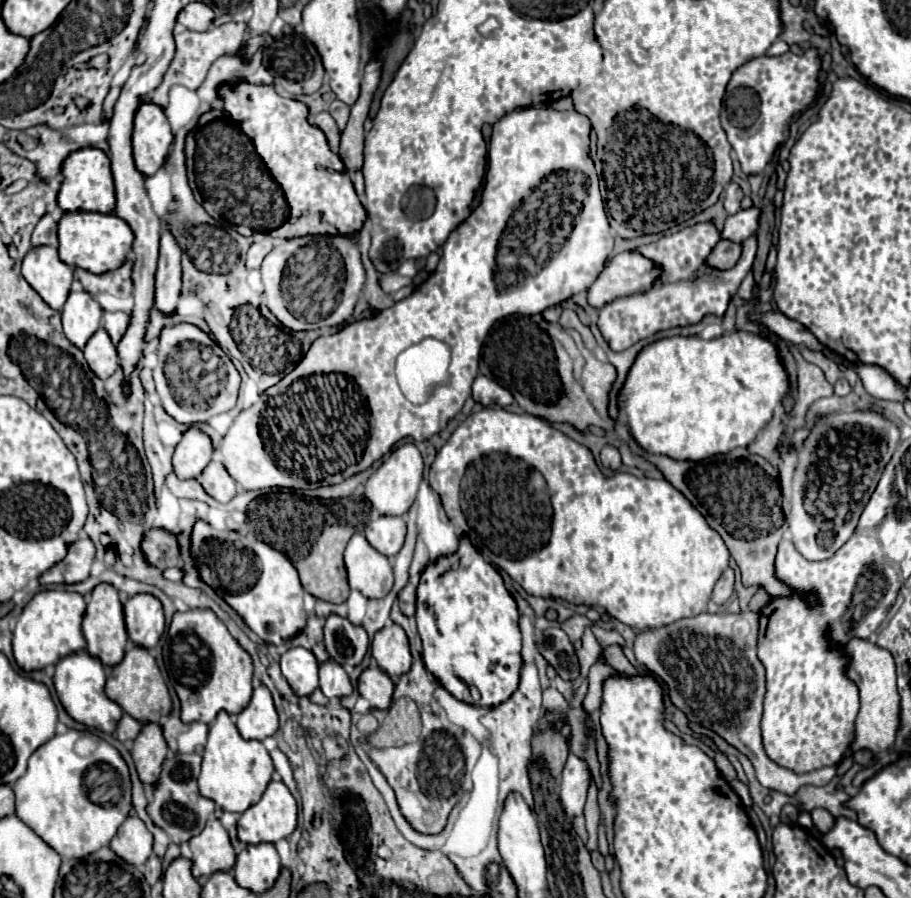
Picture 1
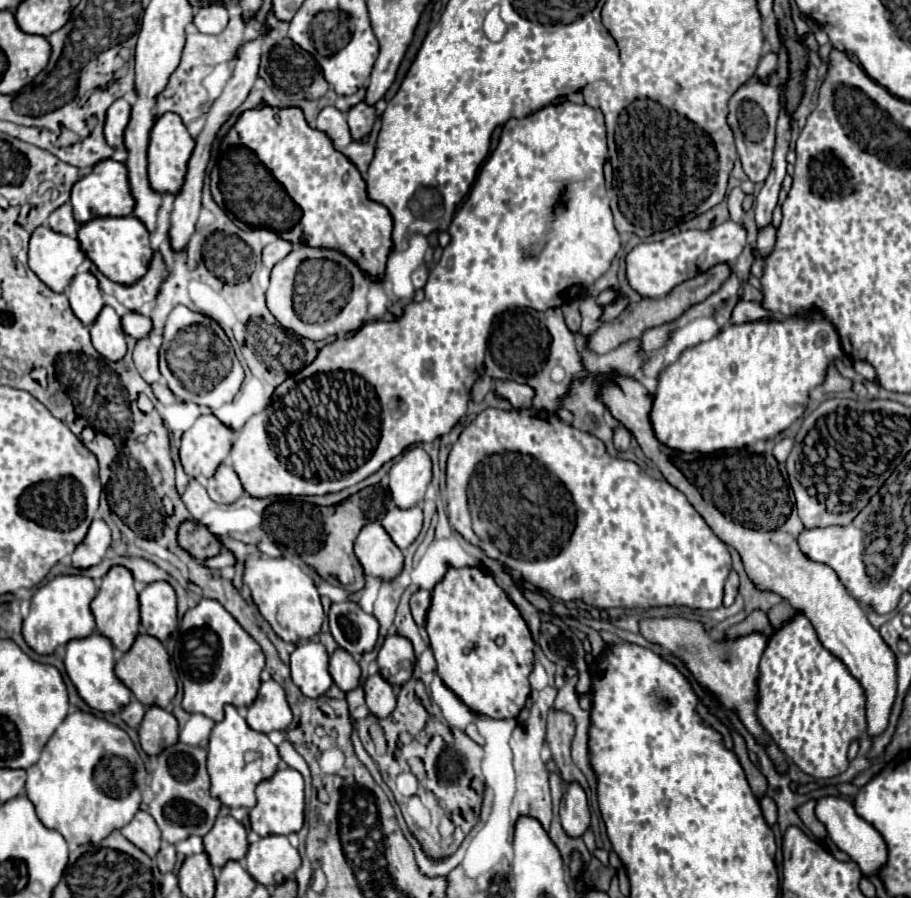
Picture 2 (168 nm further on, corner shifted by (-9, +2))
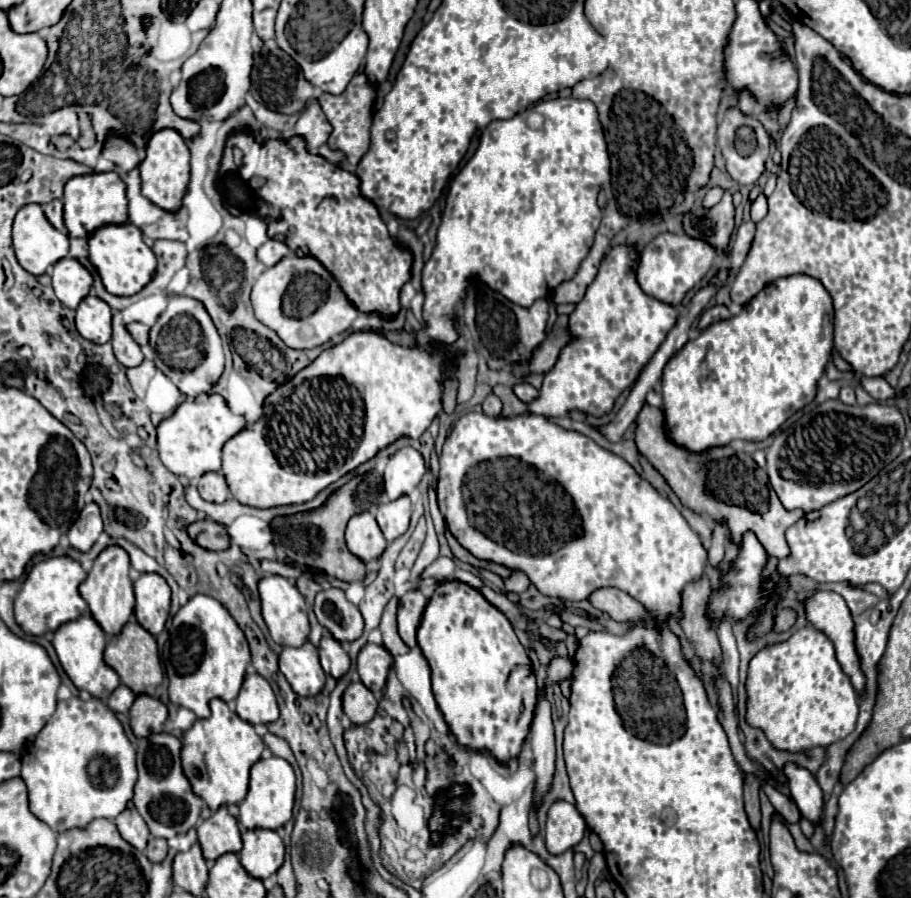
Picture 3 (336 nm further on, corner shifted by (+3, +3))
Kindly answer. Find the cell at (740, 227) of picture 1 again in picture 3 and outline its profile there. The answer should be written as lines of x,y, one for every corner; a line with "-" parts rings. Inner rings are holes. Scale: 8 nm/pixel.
659,234
653,242
649,242
641,252
641,262
637,268
637,280
645,294
669,304
669,306
681,306
683,298
689,290
693,290
703,276
709,272
715,250
707,246
707,242
699,242
693,238
687,238
685,234

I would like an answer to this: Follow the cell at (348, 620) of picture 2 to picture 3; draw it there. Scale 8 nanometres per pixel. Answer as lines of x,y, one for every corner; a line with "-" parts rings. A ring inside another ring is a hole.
325,586
315,596
315,616
339,642
357,640
363,632
363,618
355,604
345,598
345,592

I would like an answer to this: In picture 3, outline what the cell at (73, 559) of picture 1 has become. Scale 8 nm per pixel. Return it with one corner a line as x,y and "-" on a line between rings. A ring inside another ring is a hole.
91,502
81,510
77,522
71,526
67,536
69,536
69,542
73,548
87,552
97,542
101,532
103,532
101,512
99,512
99,506
95,502

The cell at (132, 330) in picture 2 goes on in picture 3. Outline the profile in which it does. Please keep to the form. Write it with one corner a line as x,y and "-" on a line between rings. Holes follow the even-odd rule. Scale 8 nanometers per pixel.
135,322
135,324
129,324
127,330
129,330
129,334
135,338
135,342
137,342
139,346
145,346
145,344
149,342
149,326

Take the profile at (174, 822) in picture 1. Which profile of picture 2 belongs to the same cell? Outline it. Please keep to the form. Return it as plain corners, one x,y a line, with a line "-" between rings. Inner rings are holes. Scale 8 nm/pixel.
175,743
163,749
157,757
157,769
151,773
149,783
155,793
155,799
149,805
149,813
161,829
161,837
169,843
179,843
189,835
203,837
213,827
213,821
221,809
221,801
209,795
209,773
205,759
205,749
185,743

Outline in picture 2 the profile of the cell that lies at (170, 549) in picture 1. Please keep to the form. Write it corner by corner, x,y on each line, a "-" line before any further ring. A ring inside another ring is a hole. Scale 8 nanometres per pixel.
183,521
177,531
177,543
181,549
185,549
193,559
207,559
215,557
221,551
219,539
205,529
205,525

